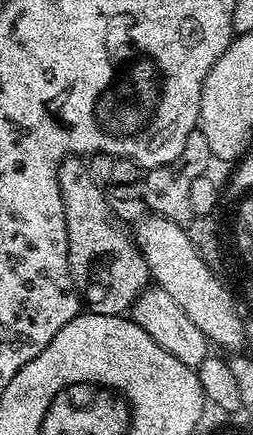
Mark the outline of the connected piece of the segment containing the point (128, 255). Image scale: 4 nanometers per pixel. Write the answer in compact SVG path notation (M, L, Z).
M67 156L62 162L62 166L58 168L58 190L62 194L62 206L66 214L70 274L72 281L76 284L76 291L80 294L83 307L88 312L103 316L124 316L150 284L148 263L140 253L140 247L136 245L133 233L129 229L127 232L123 222L112 213L105 189L100 188L98 182L93 182L90 178L90 170L85 157Z

